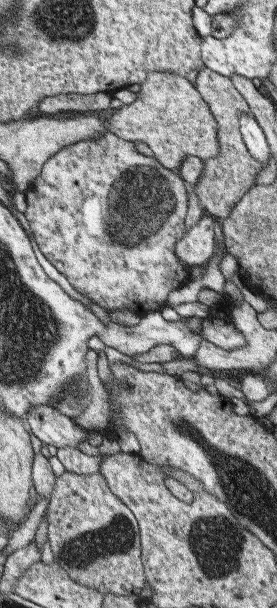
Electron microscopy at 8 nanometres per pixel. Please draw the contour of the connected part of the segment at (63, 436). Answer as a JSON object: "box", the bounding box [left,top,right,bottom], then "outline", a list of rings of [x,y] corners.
{"box":[26,405,89,448],"outline":[[[36,405],[26,416],[26,426],[30,432],[34,433],[40,441],[46,445],[54,445],[56,448],[74,447],[77,448],[82,441],[88,441],[89,431],[78,426],[71,417],[62,415],[55,405]]]}

